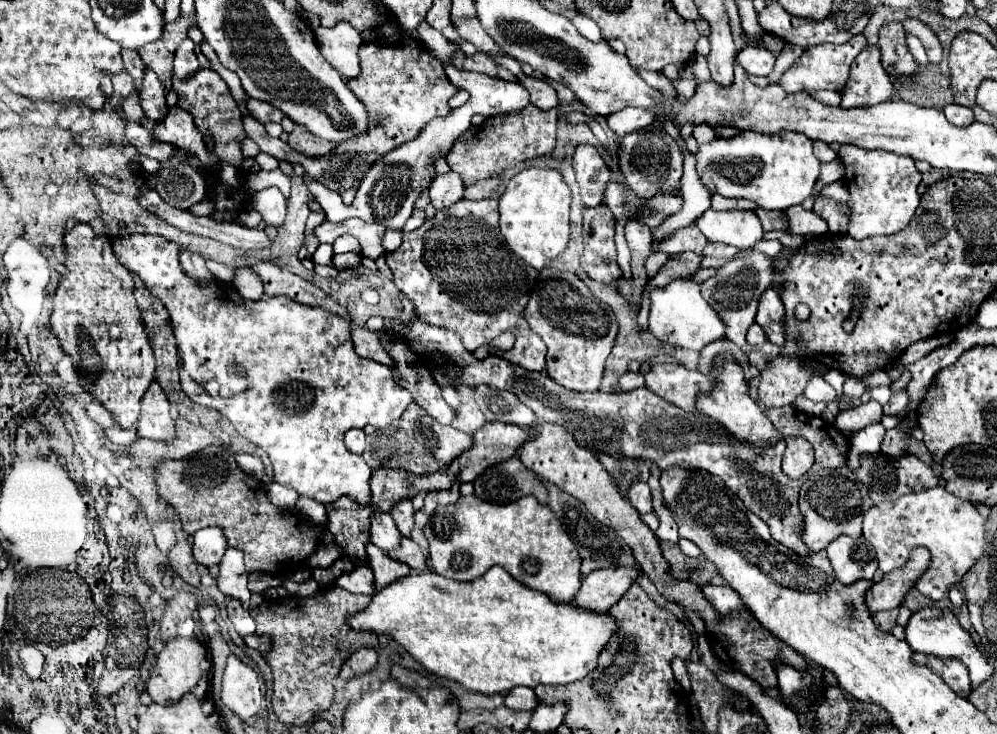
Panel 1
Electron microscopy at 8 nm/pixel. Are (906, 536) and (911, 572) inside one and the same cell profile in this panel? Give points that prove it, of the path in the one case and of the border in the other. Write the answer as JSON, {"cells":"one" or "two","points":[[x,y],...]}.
{"cells":"two","points":[[892,571],[904,566],[905,562],[909,559],[909,554],[915,548],[924,546],[928,549]]}

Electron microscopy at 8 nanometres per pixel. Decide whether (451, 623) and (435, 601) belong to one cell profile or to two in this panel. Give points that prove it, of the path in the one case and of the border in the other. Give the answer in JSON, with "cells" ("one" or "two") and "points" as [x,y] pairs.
{"cells":"one","points":[[440,619]]}

